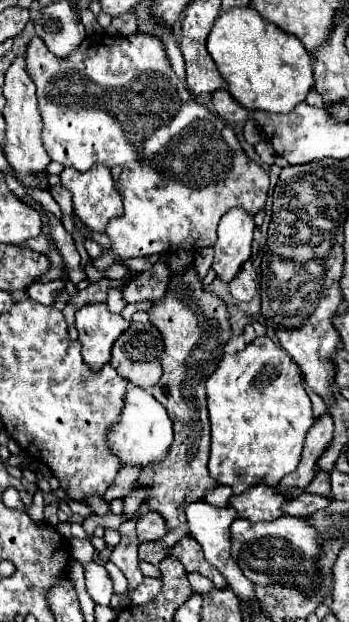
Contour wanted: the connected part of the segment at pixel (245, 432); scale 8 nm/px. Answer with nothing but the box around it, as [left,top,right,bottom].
[207,336,313,494]

